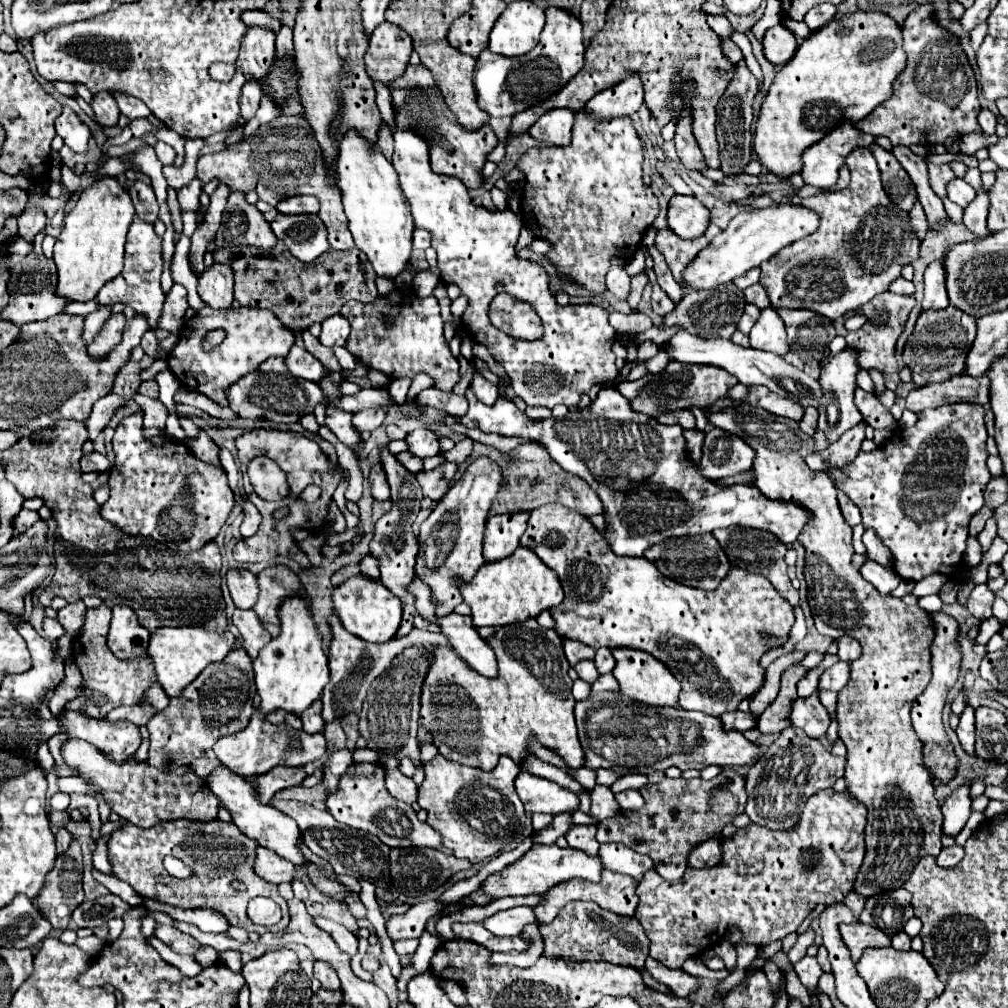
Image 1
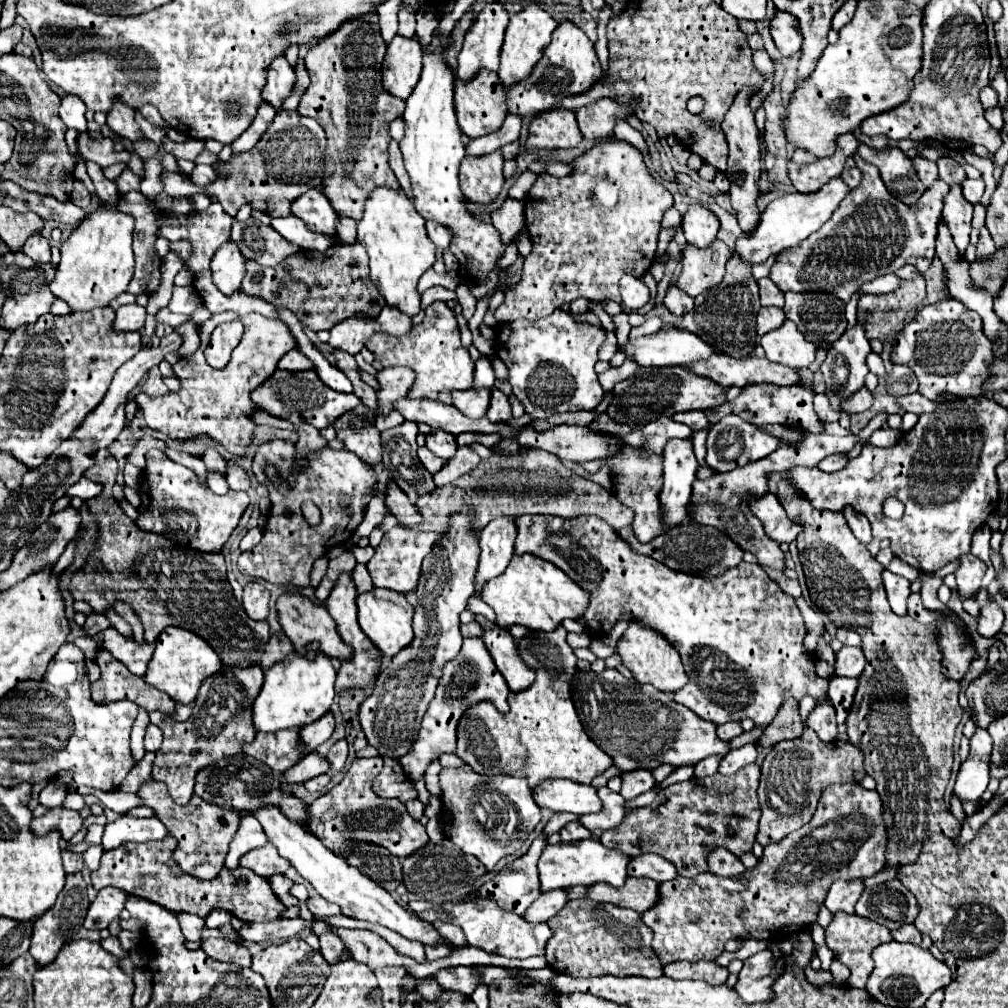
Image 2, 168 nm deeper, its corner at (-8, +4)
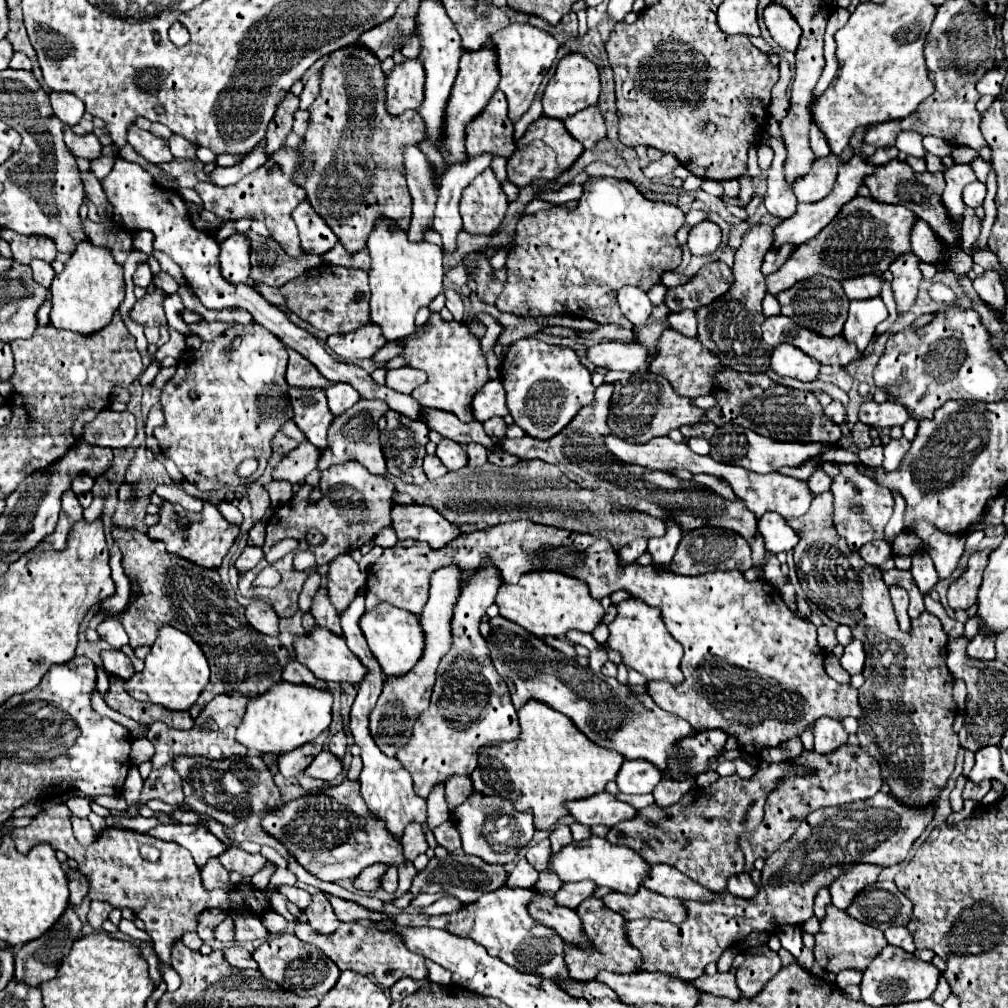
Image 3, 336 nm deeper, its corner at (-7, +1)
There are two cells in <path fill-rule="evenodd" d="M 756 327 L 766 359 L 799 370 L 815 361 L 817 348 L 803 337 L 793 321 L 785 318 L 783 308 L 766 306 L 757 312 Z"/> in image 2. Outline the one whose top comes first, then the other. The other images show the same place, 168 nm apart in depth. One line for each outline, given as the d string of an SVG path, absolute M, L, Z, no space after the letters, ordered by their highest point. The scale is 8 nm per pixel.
M772 306L761 307L756 317L758 338L760 339L766 333L782 327L785 321L786 318L783 308Z
M788 320L782 327L761 336L759 342L768 361L796 370L809 368L815 361L818 348L803 337L793 321Z

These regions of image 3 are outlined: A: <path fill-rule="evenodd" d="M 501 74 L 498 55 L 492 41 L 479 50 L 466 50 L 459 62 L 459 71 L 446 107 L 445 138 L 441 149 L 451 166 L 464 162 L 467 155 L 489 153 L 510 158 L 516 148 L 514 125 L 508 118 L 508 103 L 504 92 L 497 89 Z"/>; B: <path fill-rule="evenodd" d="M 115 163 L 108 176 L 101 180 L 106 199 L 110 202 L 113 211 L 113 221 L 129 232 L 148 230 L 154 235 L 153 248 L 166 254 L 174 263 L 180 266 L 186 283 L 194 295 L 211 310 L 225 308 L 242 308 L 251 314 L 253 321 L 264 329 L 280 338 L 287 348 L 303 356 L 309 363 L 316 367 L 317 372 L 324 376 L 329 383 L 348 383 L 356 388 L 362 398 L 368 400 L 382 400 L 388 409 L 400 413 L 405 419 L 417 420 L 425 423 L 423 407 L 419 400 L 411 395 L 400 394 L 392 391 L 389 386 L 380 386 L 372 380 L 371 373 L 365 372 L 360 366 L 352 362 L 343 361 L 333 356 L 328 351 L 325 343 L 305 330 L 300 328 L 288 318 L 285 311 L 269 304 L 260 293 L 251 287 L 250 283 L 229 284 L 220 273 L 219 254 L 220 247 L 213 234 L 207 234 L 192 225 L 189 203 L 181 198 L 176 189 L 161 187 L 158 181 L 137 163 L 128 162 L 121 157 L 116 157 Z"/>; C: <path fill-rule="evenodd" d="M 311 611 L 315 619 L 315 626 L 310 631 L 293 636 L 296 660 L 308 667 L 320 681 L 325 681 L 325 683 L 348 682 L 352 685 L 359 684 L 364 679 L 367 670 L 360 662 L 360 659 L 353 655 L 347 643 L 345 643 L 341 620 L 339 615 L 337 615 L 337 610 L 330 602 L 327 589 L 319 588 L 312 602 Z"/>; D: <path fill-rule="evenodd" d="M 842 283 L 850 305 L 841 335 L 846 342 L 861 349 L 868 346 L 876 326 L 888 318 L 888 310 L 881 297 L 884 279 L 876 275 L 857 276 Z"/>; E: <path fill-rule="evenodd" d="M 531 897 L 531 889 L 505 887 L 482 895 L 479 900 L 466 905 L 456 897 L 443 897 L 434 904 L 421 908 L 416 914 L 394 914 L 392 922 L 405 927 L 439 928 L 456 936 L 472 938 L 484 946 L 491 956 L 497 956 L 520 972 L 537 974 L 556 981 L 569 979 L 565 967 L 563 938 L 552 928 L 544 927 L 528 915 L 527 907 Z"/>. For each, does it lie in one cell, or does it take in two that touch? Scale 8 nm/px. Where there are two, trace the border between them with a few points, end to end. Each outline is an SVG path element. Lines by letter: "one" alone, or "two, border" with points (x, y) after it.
A: two, border (496, 88), (482, 109), (465, 126), (463, 145), (464, 151), (467, 154)
B: one
C: two, border (315, 625), (327, 627), (334, 633), (342, 635)
D: two, border (880, 297), (876, 295), (868, 299), (852, 299), (850, 301)
E: two, border (463, 906), (457, 910), (441, 914), (428, 914), (420, 911)

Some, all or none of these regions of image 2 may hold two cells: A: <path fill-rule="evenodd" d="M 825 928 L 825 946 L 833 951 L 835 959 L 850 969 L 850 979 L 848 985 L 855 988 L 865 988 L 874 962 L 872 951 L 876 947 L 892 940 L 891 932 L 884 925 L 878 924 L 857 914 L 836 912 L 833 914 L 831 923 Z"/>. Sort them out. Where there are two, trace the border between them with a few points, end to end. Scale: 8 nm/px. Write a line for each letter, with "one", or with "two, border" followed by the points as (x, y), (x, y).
A: one

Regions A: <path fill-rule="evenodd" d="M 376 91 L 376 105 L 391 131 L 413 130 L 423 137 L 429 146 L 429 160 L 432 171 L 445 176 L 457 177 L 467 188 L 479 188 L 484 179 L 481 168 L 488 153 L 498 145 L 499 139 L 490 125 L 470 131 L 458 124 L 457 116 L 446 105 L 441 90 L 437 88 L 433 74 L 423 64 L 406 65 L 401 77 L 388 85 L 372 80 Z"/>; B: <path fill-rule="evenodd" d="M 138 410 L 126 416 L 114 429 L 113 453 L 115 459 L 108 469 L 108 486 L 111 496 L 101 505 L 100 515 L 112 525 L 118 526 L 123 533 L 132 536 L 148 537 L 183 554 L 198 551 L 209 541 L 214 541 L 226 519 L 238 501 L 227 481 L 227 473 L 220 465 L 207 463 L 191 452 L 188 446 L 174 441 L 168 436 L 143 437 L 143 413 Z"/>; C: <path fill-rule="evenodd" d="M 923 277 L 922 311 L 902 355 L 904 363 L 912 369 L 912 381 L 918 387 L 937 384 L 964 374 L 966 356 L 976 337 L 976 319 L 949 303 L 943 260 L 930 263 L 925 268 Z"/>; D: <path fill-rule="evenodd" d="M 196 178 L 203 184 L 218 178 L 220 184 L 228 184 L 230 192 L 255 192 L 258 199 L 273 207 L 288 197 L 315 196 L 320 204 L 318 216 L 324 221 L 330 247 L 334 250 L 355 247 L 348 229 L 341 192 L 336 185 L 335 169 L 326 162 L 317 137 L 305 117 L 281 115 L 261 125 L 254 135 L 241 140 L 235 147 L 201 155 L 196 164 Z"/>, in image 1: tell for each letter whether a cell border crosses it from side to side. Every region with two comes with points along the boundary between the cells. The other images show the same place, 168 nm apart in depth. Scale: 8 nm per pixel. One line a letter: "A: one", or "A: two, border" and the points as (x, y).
A: two, border (386, 86), (390, 94), (396, 129)
B: one
C: two, border (949, 305), (941, 309), (922, 311)
D: one

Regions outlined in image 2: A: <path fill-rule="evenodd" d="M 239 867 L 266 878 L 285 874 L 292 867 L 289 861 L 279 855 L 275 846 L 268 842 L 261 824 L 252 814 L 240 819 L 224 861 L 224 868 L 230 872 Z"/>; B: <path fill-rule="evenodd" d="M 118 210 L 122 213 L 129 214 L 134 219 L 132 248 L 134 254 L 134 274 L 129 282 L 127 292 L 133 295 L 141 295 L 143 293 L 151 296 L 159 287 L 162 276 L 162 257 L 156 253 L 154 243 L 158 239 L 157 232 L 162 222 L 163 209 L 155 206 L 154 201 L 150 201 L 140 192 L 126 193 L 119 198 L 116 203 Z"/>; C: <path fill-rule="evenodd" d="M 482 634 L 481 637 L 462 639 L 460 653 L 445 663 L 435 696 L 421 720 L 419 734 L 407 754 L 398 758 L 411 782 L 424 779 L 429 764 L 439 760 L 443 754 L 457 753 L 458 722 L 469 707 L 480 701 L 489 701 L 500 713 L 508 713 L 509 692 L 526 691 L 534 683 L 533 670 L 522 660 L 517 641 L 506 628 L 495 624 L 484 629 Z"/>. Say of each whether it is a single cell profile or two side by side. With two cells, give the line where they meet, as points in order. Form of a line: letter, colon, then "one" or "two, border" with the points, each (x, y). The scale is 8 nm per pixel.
A: two, border (267, 841), (265, 844), (248, 850), (238, 860), (239, 866)
B: one
C: two, border (481, 637), (480, 639), (510, 691)

